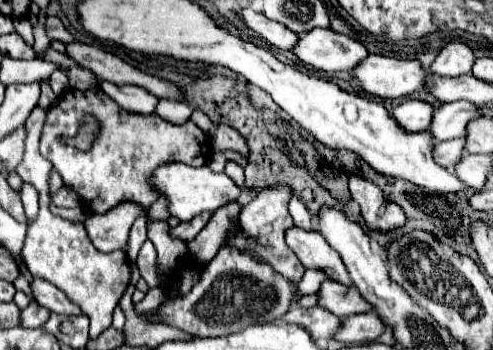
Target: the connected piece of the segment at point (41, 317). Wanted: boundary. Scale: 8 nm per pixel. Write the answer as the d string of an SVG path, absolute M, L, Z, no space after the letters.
M31 301L29 307L21 311L21 327L29 327L29 329L41 327L49 319L49 315L51 311L47 307L41 307L37 301Z

